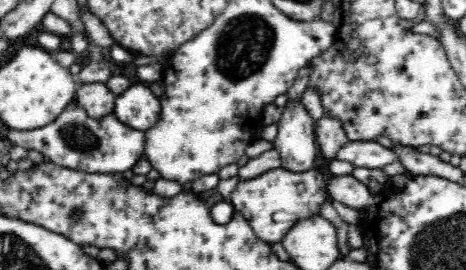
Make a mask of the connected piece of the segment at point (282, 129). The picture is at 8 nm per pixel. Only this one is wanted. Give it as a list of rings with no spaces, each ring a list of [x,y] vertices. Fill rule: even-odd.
[[[300,101],[285,107],[272,141],[273,148],[280,153],[280,169],[292,174],[311,174],[316,169],[319,151],[314,123]]]

